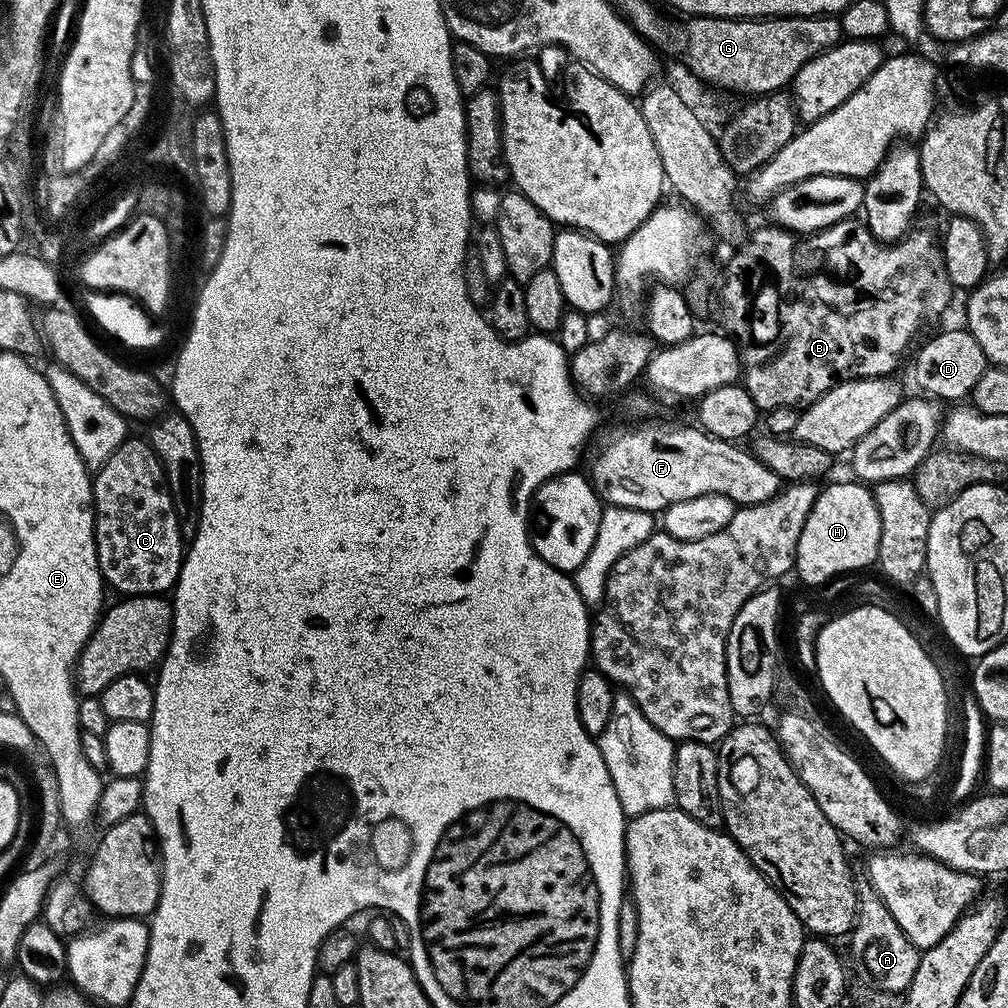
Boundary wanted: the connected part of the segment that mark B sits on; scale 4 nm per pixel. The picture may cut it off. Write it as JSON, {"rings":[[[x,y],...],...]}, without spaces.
{"rings":[[[860,218],[840,220],[819,232],[809,232],[807,235],[777,226],[769,227],[758,229],[753,236],[751,233],[737,247],[741,248],[733,254],[732,261],[728,264],[728,273],[724,276],[724,289],[720,292],[721,325],[719,324],[719,327],[736,341],[736,347],[740,350],[742,383],[750,394],[750,398],[756,403],[756,407],[761,410],[769,410],[774,407],[792,407],[803,410],[818,398],[822,398],[822,394],[826,394],[826,390],[847,380],[861,380],[871,376],[892,376],[895,368],[900,364],[900,359],[904,356],[904,351],[908,347],[910,347],[909,349],[913,347],[912,339],[915,338],[924,316],[928,320],[938,319],[947,310],[948,303],[951,302],[952,295],[954,295],[937,237],[935,235],[932,237],[924,228],[918,229],[919,227],[917,227],[895,242],[885,242],[877,240],[875,234]]]}

